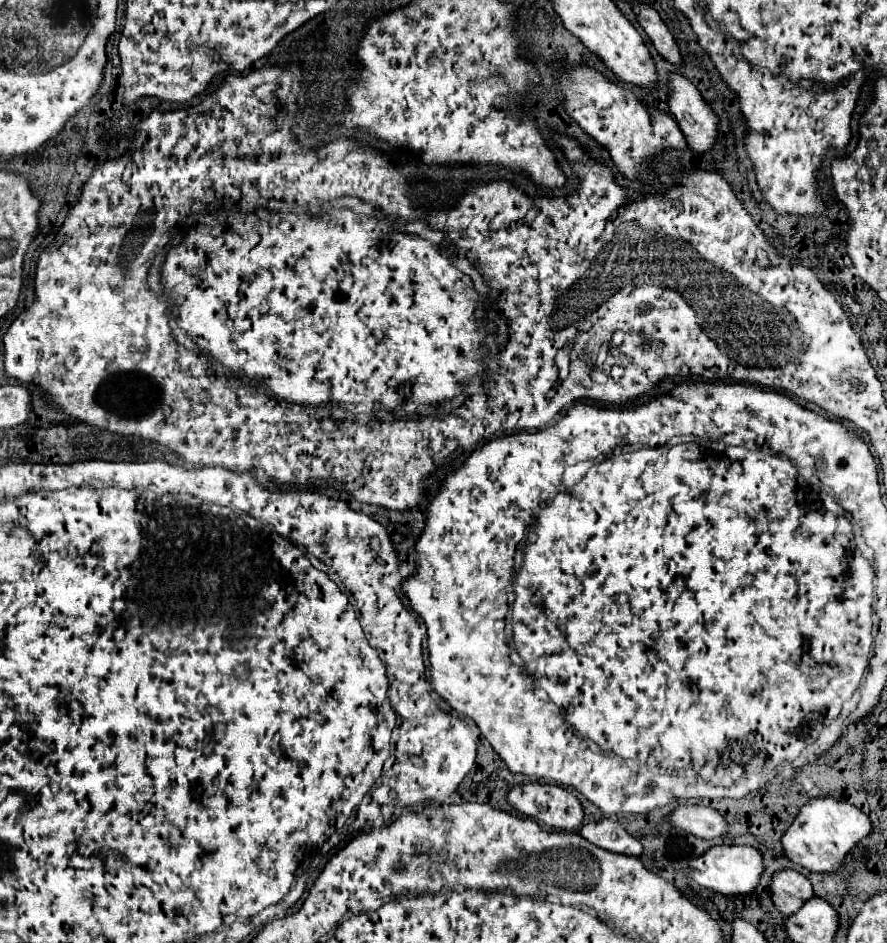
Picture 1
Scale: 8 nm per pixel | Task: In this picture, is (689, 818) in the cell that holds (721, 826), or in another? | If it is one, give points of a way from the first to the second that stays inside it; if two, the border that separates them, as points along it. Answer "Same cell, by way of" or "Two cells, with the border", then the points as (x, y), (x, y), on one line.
Same cell, by way of (705, 817)

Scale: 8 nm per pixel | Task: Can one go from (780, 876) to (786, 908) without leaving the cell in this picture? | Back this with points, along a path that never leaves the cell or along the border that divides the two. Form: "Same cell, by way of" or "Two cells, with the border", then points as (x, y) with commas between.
Same cell, by way of (781, 894)

